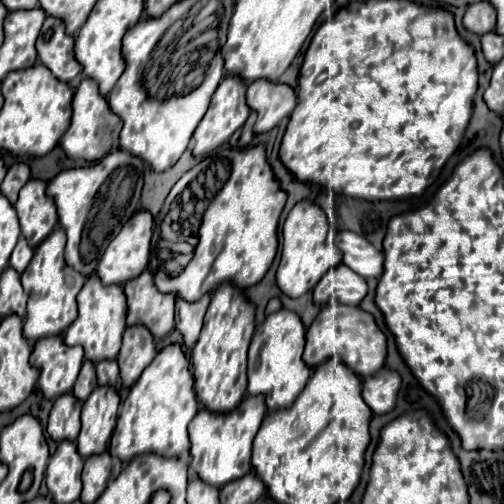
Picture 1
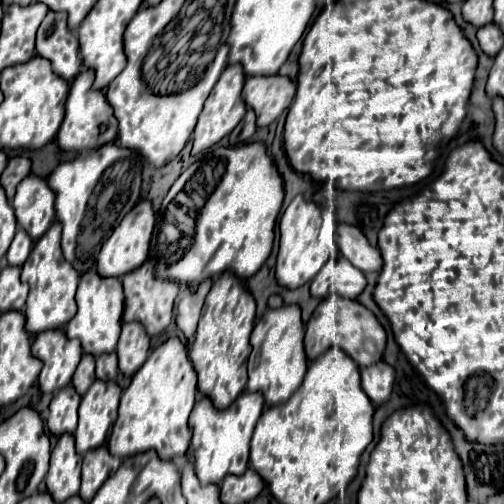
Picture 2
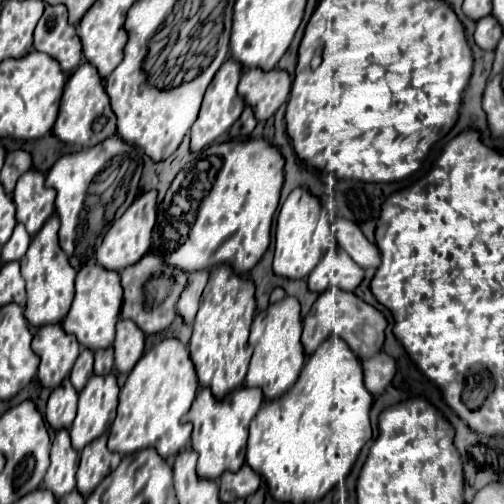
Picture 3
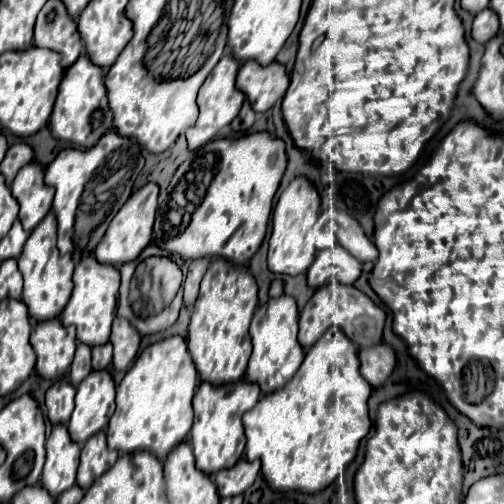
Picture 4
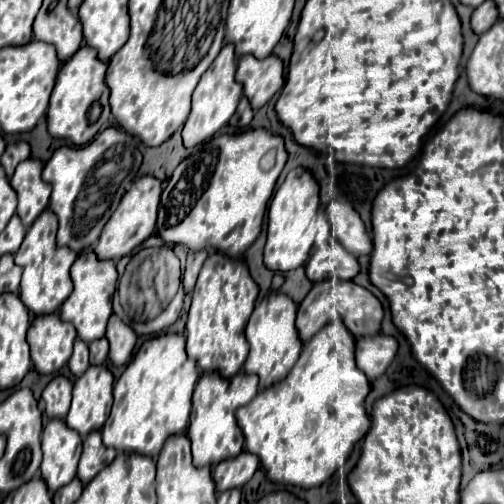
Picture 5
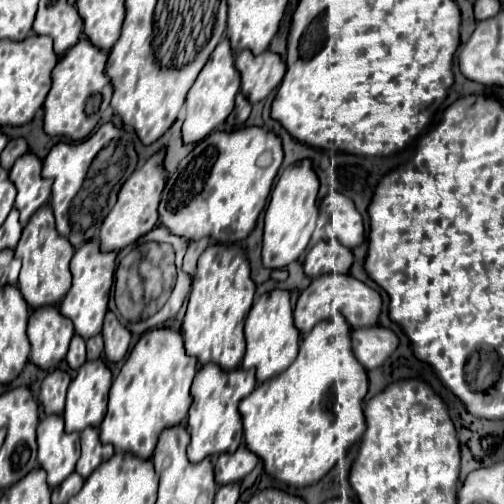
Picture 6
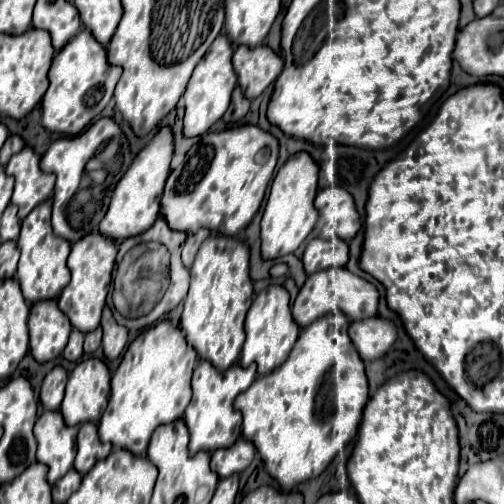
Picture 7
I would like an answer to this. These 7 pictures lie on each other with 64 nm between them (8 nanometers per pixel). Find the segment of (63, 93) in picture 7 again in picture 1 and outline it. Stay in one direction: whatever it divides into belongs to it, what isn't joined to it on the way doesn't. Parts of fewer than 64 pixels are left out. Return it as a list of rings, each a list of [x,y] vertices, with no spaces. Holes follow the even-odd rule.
[[[84,78],[80,82],[76,94],[74,94],[74,100],[72,100],[72,124],[70,124],[68,132],[62,136],[60,146],[64,148],[68,158],[86,160],[86,162],[98,162],[98,160],[102,160],[110,152],[110,148],[114,144],[112,136],[114,136],[114,130],[118,126],[120,126],[120,122],[112,114],[106,98],[100,96],[96,80]]]

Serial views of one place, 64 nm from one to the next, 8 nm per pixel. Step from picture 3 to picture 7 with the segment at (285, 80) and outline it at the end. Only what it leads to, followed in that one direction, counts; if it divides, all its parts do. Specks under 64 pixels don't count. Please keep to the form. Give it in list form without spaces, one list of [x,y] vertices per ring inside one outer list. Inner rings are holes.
[[[238,46],[232,56],[232,64],[238,74],[238,84],[248,100],[258,98],[270,84],[274,84],[284,68],[284,60],[268,46]]]

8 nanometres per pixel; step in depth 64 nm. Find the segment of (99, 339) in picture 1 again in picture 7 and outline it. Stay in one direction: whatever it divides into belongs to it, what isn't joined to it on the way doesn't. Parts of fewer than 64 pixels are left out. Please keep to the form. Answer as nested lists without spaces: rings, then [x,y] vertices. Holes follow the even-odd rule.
[[[88,234],[80,242],[72,244],[72,252],[68,258],[72,280],[62,290],[58,298],[58,306],[70,318],[72,326],[84,334],[96,330],[100,324],[100,316],[102,316],[106,296],[108,296],[108,286],[112,280],[112,270],[116,264],[116,252],[118,252],[116,242],[104,238],[102,234]]]

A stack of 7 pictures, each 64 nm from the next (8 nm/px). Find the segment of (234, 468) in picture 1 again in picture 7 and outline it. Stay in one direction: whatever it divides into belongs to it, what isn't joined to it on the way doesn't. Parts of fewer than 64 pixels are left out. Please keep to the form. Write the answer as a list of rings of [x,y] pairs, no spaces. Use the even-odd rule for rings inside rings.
[[[202,360],[192,376],[194,398],[186,408],[186,426],[190,430],[190,456],[198,452],[214,452],[218,448],[230,448],[238,438],[242,438],[242,414],[234,412],[234,398],[250,388],[256,380],[256,366],[242,368],[234,364],[232,368],[220,372]]]

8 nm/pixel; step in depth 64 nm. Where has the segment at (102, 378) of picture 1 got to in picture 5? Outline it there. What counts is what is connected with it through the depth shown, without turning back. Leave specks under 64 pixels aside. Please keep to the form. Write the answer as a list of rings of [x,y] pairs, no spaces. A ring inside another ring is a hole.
[[[94,340],[88,344],[90,346],[90,364],[106,364],[108,360],[108,340]]]

